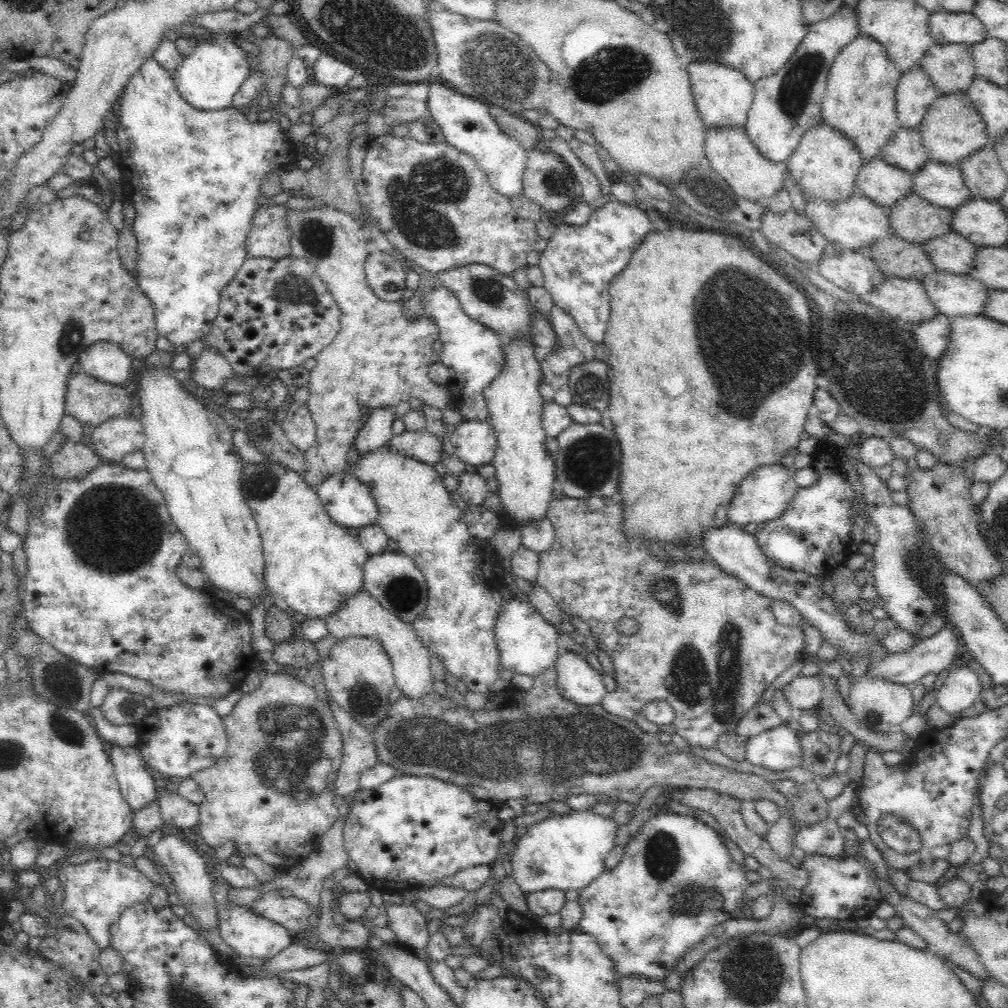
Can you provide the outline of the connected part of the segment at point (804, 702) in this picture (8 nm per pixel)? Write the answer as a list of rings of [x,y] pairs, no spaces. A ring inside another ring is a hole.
[[[800,675],[785,684],[782,691],[794,711],[816,710],[823,697],[821,676]]]

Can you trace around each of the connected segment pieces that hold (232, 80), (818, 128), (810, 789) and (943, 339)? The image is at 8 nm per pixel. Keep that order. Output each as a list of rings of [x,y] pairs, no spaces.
[[[213,33],[213,40],[197,40],[197,46],[187,57],[184,56],[179,67],[173,70],[171,77],[176,90],[195,110],[212,112],[230,108],[234,95],[253,69],[244,50],[234,44],[233,35]]]
[[[819,122],[802,135],[796,150],[786,163],[789,178],[799,185],[804,200],[808,197],[834,204],[857,193],[856,179],[862,166],[860,151],[856,150],[854,143],[848,137],[844,137],[842,132],[832,129],[824,122]]]
[[[817,782],[802,784],[804,794],[789,799],[793,821],[797,828],[826,822],[829,818],[829,800],[817,788]]]
[[[938,314],[932,320],[910,327],[916,343],[922,347],[928,358],[938,360],[945,354],[950,344],[950,322],[946,316]]]

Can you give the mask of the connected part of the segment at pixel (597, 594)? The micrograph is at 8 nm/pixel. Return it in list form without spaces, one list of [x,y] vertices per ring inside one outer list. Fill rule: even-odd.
[[[597,497],[590,498],[561,498],[552,499],[547,510],[547,518],[550,519],[555,532],[555,541],[552,548],[539,556],[539,569],[537,574],[537,585],[544,588],[556,604],[560,607],[562,614],[566,614],[567,618],[578,617],[589,626],[595,638],[599,638],[602,644],[606,646],[607,654],[611,657],[616,672],[615,690],[607,692],[601,700],[602,708],[618,717],[634,720],[634,716],[643,710],[647,701],[665,700],[672,706],[675,712],[673,720],[677,733],[691,745],[700,745],[706,750],[717,748],[717,740],[720,736],[731,732],[736,732],[740,719],[760,702],[763,692],[774,682],[777,676],[780,676],[784,670],[788,668],[798,656],[803,654],[804,641],[800,628],[786,627],[778,624],[773,613],[771,602],[768,597],[762,596],[760,593],[751,590],[741,582],[736,576],[724,572],[718,566],[714,559],[706,559],[700,561],[694,559],[691,562],[678,561],[674,564],[665,564],[656,559],[650,551],[649,547],[642,539],[632,539],[624,536],[624,531],[620,530],[620,520],[622,520],[622,505],[618,503],[614,497]],[[623,617],[630,617],[638,622],[638,629],[630,636],[622,636],[616,629],[618,622]]]

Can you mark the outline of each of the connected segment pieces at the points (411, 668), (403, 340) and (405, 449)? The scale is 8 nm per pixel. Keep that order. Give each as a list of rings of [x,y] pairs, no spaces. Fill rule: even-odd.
[[[362,590],[348,597],[334,612],[327,616],[327,631],[336,639],[364,637],[374,639],[384,647],[392,663],[395,687],[399,689],[400,697],[419,699],[434,690],[435,678],[430,673],[430,653],[418,639],[416,631],[410,622],[398,618],[384,609],[378,601],[370,597],[370,593]]]
[[[323,204],[321,208],[314,210],[290,209],[287,212],[287,223],[291,232],[291,255],[306,259],[316,267],[318,276],[326,284],[341,311],[338,336],[328,348],[324,348],[323,352],[315,356],[318,362],[309,371],[310,394],[306,407],[314,419],[315,442],[303,453],[307,466],[303,479],[316,487],[330,474],[336,474],[346,468],[346,457],[351,443],[363,426],[362,408],[396,407],[400,402],[406,401],[414,405],[427,404],[442,410],[452,405],[454,398],[446,385],[435,384],[428,377],[428,370],[432,365],[430,358],[435,352],[433,344],[439,340],[438,324],[426,313],[423,305],[424,318],[411,319],[409,317],[414,316],[406,316],[401,303],[381,300],[372,293],[364,272],[364,260],[368,256],[367,232],[360,228],[352,216]]]
[[[425,428],[410,432],[404,430],[401,434],[394,435],[386,446],[401,456],[414,458],[429,465],[446,458],[442,442]]]

